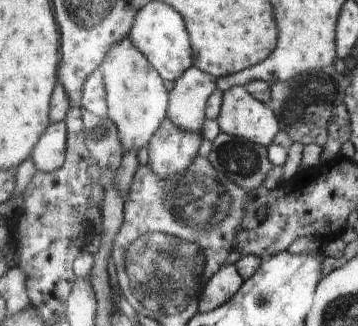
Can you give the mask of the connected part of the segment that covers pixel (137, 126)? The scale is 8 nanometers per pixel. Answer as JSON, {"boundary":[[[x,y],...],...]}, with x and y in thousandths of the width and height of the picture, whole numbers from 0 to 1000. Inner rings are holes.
{"boundary":[[[363,120],[341,126],[341,138],[330,138],[318,163],[307,163],[307,187],[296,187],[296,199],[282,199],[279,209],[288,224],[302,356],[324,380],[344,463],[383,463],[419,433],[419,420],[469,359],[472,285],[464,282],[455,239]]]}

